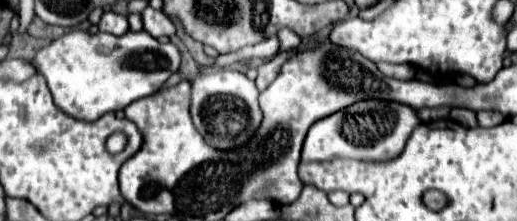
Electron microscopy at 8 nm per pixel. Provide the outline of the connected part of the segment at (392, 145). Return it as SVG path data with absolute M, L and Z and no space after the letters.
M361 101L315 123L305 137L301 161L329 161L335 157L361 161L391 159L403 151L407 137L419 123L421 121L415 115L415 109L407 105L387 101Z

